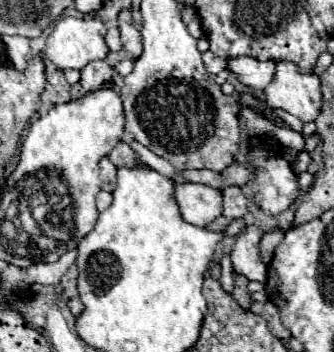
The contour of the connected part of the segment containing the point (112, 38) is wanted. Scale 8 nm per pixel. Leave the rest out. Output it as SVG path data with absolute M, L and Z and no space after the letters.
M111 26L107 36L105 36L105 42L109 46L111 52L119 52L123 46L121 46L121 38L119 38L119 28L117 26Z

